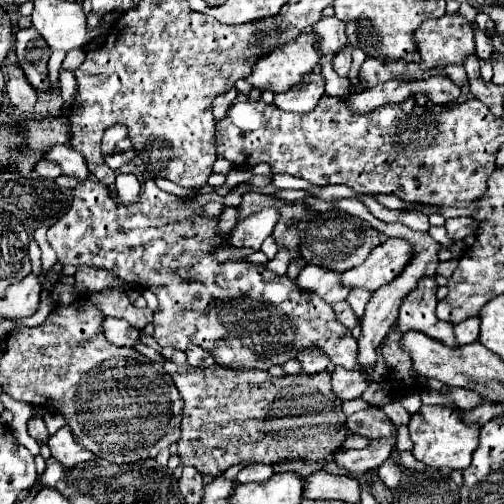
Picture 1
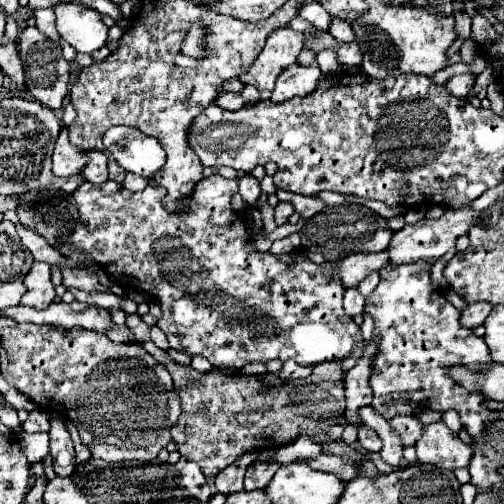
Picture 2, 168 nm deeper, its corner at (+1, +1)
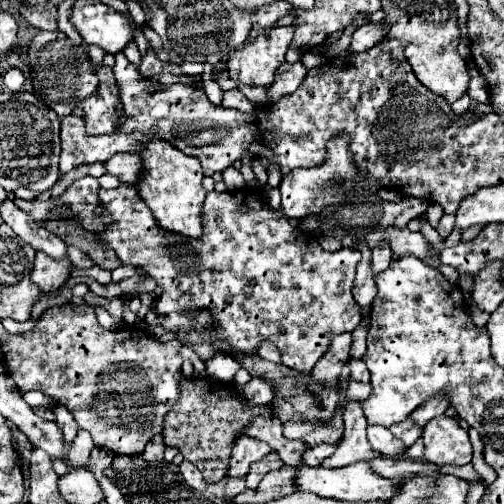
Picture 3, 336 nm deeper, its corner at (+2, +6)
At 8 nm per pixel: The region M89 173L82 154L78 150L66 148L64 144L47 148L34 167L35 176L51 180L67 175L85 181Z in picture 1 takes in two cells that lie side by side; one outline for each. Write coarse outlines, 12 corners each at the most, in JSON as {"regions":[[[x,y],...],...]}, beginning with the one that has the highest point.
{"regions":[[[64,144],[47,148],[62,175],[84,181],[90,173],[82,154]],[[40,160],[35,176],[54,180],[62,175],[53,161]]]}

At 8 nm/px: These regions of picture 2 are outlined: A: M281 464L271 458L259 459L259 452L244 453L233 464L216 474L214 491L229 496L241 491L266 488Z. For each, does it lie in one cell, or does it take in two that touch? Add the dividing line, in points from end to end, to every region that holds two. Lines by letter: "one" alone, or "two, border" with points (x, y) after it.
A: two, border (259, 459), (254, 460), (245, 469), (242, 479), (245, 490)

